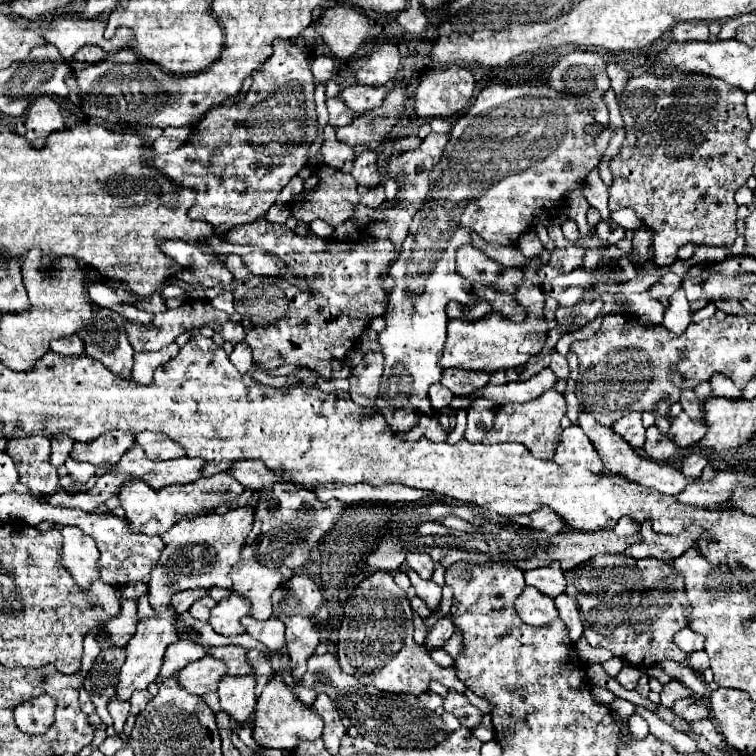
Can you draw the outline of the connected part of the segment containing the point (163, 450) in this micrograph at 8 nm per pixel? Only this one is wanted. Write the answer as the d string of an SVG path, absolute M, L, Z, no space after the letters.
M141 432L135 436L135 442L145 450L145 456L149 460L171 460L171 458L185 456L183 448L179 448L179 444L167 440L167 436L163 436L163 432Z

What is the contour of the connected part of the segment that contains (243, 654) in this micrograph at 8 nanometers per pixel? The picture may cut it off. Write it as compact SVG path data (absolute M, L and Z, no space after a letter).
M221 646L221 648L209 648L209 654L219 660L223 660L229 666L229 674L233 676L243 676L243 674L251 674L251 664L247 660L247 648L241 646Z

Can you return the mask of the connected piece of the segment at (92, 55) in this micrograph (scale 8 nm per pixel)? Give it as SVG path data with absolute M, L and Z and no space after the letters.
M83 46L75 54L77 62L87 62L87 64L97 64L97 62L103 62L105 58L107 58L107 54L99 46Z

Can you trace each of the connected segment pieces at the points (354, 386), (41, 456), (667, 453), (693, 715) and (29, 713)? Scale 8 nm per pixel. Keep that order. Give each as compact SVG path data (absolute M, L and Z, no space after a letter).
M367 352L363 360L351 368L349 380L349 394L355 404L359 406L373 406L379 384L383 376L383 354L381 352Z
M27 436L9 440L5 452L13 458L19 472L19 482L25 484L29 492L35 492L35 496L51 496L51 492L59 492L59 474L49 462L49 438Z
M651 426L647 428L647 440L645 440L643 450L651 460L661 462L661 460L671 458L677 452L677 446L667 436L663 436L657 426Z
M691 696L677 700L675 706L673 706L673 712L679 714L681 718L689 720L689 722L701 720L701 718L707 718L707 716L709 716L709 708L707 708L701 700L695 700L695 698L691 698Z
M43 694L33 700L27 700L15 708L15 724L23 734L43 734L47 728L51 728L55 720L55 700L51 696Z

